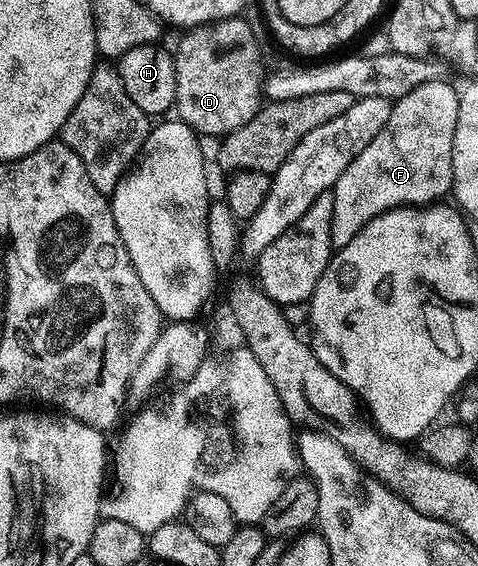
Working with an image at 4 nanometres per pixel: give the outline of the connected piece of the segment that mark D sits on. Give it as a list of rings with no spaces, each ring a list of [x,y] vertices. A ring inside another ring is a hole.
[[[224,18],[213,24],[200,24],[184,32],[187,33],[180,38],[179,45],[173,48],[177,78],[174,115],[185,121],[200,137],[228,136],[254,118],[265,100],[265,72],[263,76],[263,64],[259,61],[259,44],[255,41],[255,32],[243,18]]]

